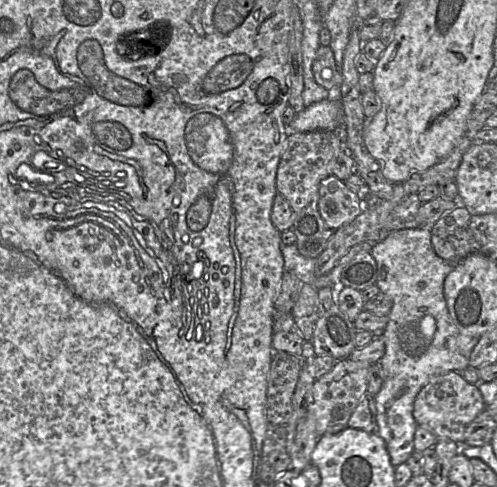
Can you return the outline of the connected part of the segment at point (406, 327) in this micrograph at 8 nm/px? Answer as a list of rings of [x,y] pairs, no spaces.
[[[404,228],[392,231],[385,239],[376,242],[370,252],[377,263],[378,278],[375,284],[379,287],[381,292],[389,295],[393,300],[393,306],[388,314],[389,321],[384,333],[382,334],[382,338],[384,339],[386,345],[385,354],[379,361],[382,369],[383,383],[381,390],[374,396],[374,398],[377,409],[377,422],[379,426],[378,435],[385,440],[391,463],[396,468],[402,463],[407,463],[407,460],[415,451],[414,437],[416,429],[418,427],[418,423],[413,416],[413,410],[414,402],[418,393],[431,379],[437,376],[444,375],[452,371],[462,373],[462,371],[464,371],[469,366],[470,355],[474,347],[477,345],[480,337],[463,334],[456,326],[449,313],[447,301],[444,294],[444,281],[455,265],[446,262],[434,251],[431,240],[431,228]]]

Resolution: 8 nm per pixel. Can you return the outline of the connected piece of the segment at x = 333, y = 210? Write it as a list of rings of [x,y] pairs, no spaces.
[[[330,175],[320,183],[318,208],[326,225],[337,230],[360,215],[364,204],[357,192],[347,187],[344,181]]]

